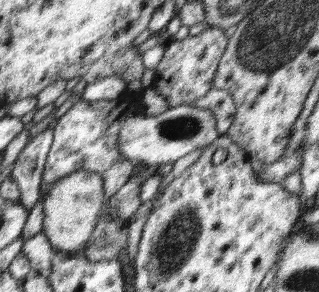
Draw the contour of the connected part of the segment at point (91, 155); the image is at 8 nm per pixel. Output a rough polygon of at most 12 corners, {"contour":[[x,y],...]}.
{"contour":[[141,92],[80,98],[58,119],[24,241],[42,233],[44,196],[82,170],[126,160],[118,132],[145,114]]}

